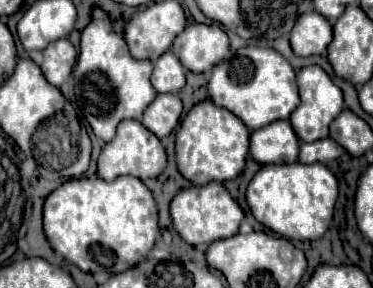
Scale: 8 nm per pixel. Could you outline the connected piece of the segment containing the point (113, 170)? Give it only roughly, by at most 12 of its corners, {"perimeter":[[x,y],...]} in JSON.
{"perimeter":[[136,119],[102,147],[98,175],[142,181],[166,169],[166,151]]}

